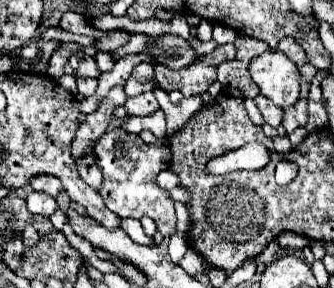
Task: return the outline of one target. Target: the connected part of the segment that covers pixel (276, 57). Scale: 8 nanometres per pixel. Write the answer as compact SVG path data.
M273 50L257 56L249 64L249 72L261 94L275 106L287 108L289 104L297 104L301 76L297 66L283 52Z

